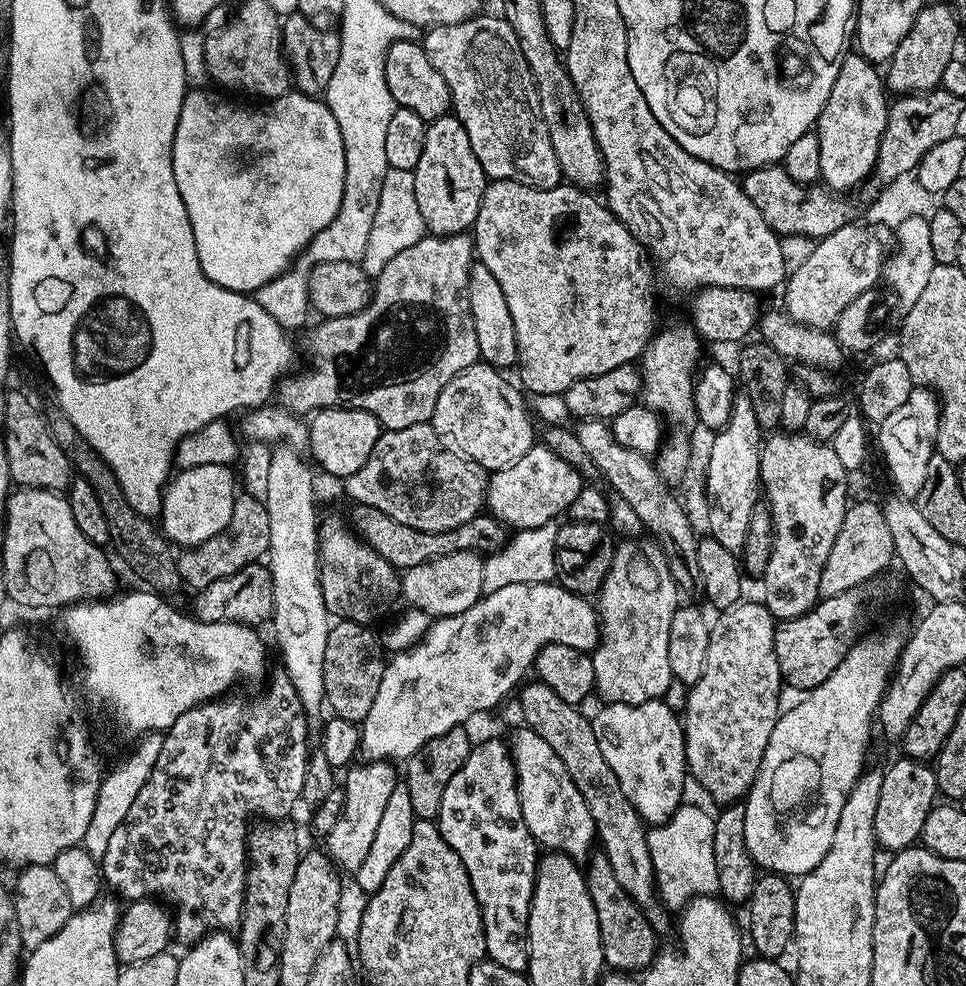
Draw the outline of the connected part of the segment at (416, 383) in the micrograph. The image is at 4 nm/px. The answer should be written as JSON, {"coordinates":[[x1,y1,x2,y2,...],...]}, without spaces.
{"coordinates":[[425,234,414,246,390,258,374,280,371,300,358,314,324,318,321,324,313,323,307,329,304,348,308,351,308,372,301,376,289,374,277,384,274,396,279,407,301,418,321,408,357,408,374,413,384,430,429,423,438,394,462,370,480,360,478,334,474,334,474,318,468,305,468,269,473,263,474,240,468,234]]}

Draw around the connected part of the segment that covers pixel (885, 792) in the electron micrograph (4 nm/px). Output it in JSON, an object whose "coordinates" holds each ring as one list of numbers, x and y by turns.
{"coordinates":[[899,759,883,769,882,795,874,814,876,843,881,849,889,848,892,854,913,847,923,837,926,818,938,803,935,767,922,760]]}

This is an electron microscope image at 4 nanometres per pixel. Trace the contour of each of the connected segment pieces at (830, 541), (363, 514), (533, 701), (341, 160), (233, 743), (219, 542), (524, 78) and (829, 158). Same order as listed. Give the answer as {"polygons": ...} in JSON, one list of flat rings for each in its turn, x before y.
{"polygons":[[[783,430,773,431,763,441,760,449,760,483,766,493,766,503,772,510,774,550,770,554,770,566,766,566,762,577,762,603,777,621,798,618,821,599,822,570,826,566,826,558,830,558,830,550,834,550,834,538,838,538,838,530,842,530,842,522,850,507,848,480,850,474,842,466,838,454,834,454,831,443,815,440,807,434]],[[357,504,351,510,350,524,355,535,397,570,407,570,422,562,430,562,434,558,455,552,491,554,503,548,510,539,506,525,490,514,470,518,470,522,462,522,462,526,449,532,423,532,414,530,414,526,402,526,402,522,394,522,390,514,382,514,382,510,374,510,365,504]],[[539,680,525,683,518,692,520,696,520,712,524,715,523,723,540,735,554,749,554,754,562,758,562,766,574,778,574,786,578,786,578,794,586,802,590,810,590,818,594,818,596,835,602,854,610,862,614,870,614,878,618,878,622,890,634,898,634,902,650,922,657,934,664,934,668,928,669,909,661,903,656,891,656,875,654,862,650,860,648,845,648,828,634,810,630,798,622,794,622,786,618,786,618,778,614,770,606,763,602,749,598,747,598,738,594,738,591,719,583,716,581,709,574,704,567,704,556,695,556,692]],[[203,87,194,88,184,93,182,110,178,114,178,126,174,130,172,143,172,165,174,166,174,182,178,186,178,194,182,194,182,202,186,202,186,214,190,214,190,226,194,230,194,242,198,250,198,262,206,274,231,292,254,294,262,286,276,280,283,272,291,269,295,259,307,244,318,235,330,222,334,222,334,214,342,206,342,190,346,174,346,152,342,146,342,130,338,130,338,122,323,99,315,96,303,96,301,92,289,90,277,100,261,103,261,108,247,108,244,104,231,104,220,96,208,92]],[[276,670,272,681,268,684,268,689,261,696,256,696,253,700,247,700,244,696,231,696,209,700,199,704,196,708,186,710,163,733,162,754,158,754,158,762,154,762,154,770,146,786,138,790,138,798,134,798,126,818,122,818,118,830,114,830,114,835,110,837,110,842,106,845,106,854,98,862,103,883,107,887,109,884,117,892,115,895,121,901,159,898,171,905,174,909,174,936,177,941,181,940,184,946,195,944,209,932,231,933,239,929,244,909,246,874,248,873,248,829,253,819,251,816,256,815,256,818,263,818,268,822,291,817,292,807,296,802,298,804,303,794,303,775,306,774,310,753,310,745,308,746,310,725,302,702,298,698,298,692,294,690,294,682,290,682,290,678,283,670]],[[237,495,234,510,230,514,230,522,214,538,206,538,206,542,181,551,176,558,178,574,185,585,192,590,210,586,210,582,218,582,218,578,230,578,230,574,238,574,248,564,255,564,267,553,270,546,270,518,266,514,266,506,259,495]],[[477,15,460,24,438,24,423,33,424,53,430,58,434,70,446,78,452,95,452,112,462,122,474,146,474,154,485,176,492,180,517,180,532,188,556,188,562,183,558,158,551,148,551,136,547,122,543,120,539,104,539,92,530,66,523,57,519,40,507,21,499,15]],[[845,55,840,61,838,78,834,78,834,90,830,90,830,98,826,98,826,106,814,125,822,150,820,180,832,191,851,193,851,188,871,177,888,121,890,100,887,98,886,80,881,69,865,56]]]}

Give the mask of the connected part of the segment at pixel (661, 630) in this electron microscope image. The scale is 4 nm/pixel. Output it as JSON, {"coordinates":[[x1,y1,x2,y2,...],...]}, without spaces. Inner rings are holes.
{"coordinates":[[624,538,616,544,612,565,598,593,600,642,592,649,590,655,596,679,594,692,596,696,601,696,604,704,641,704,659,700,664,697,673,680,669,661,669,641,670,626,678,607,678,585,670,574,665,549,651,539,644,539]]}

